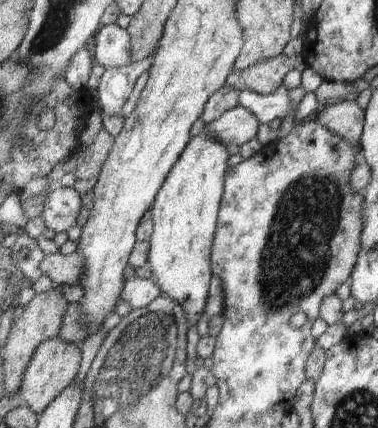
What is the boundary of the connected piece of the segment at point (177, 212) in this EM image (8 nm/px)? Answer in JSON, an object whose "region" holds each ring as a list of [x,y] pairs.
{"region":[[[206,128],[190,137],[164,183],[155,195],[152,210],[152,239],[149,265],[152,281],[187,312],[188,323],[196,324],[206,301],[210,270],[208,257],[217,222],[217,209],[223,192],[223,177],[228,159],[222,145]]]}

